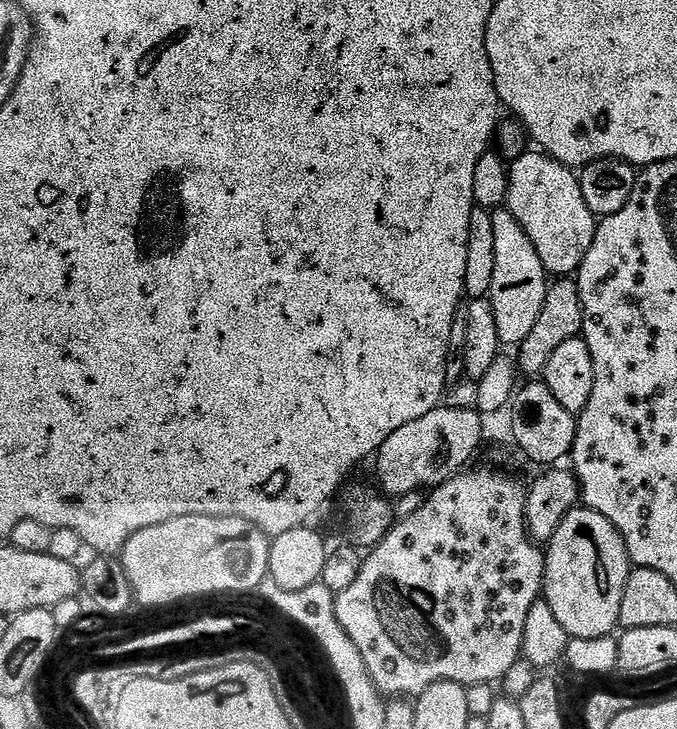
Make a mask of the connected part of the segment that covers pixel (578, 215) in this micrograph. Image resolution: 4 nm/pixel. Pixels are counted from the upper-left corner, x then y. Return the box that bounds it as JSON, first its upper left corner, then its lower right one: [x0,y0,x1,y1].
[507,150,598,278]

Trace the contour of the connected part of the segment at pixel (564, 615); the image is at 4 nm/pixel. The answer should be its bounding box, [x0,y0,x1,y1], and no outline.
[542,506,629,638]

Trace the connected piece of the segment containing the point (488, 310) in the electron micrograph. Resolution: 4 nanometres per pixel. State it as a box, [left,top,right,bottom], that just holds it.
[462,207,502,382]

